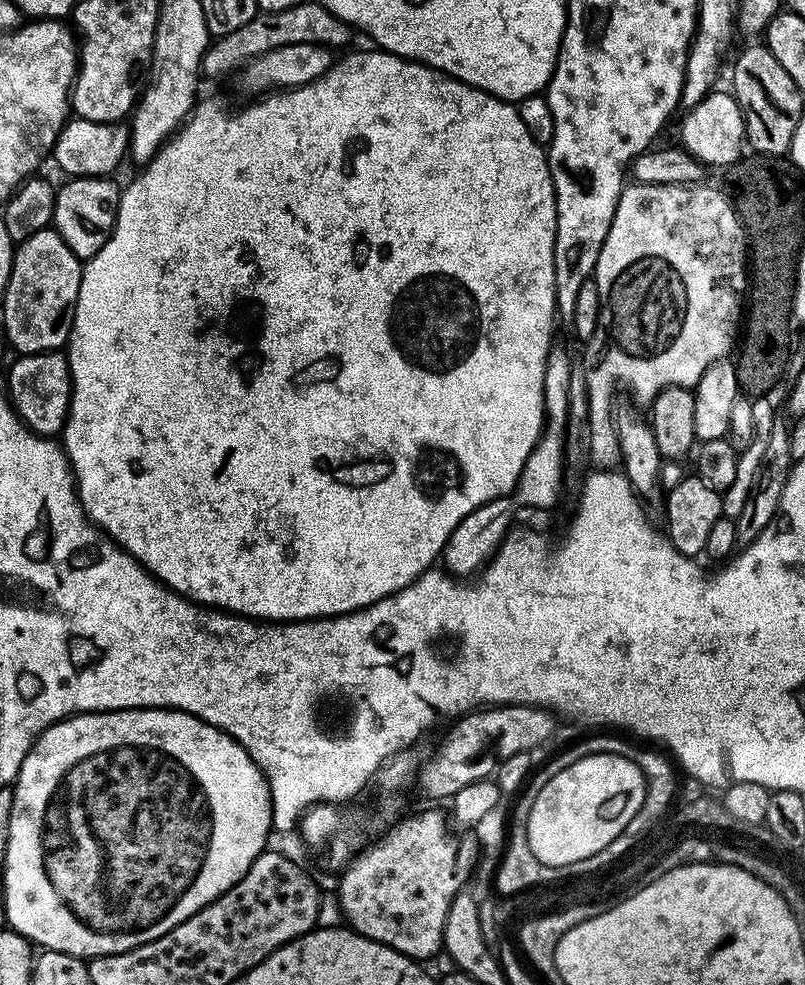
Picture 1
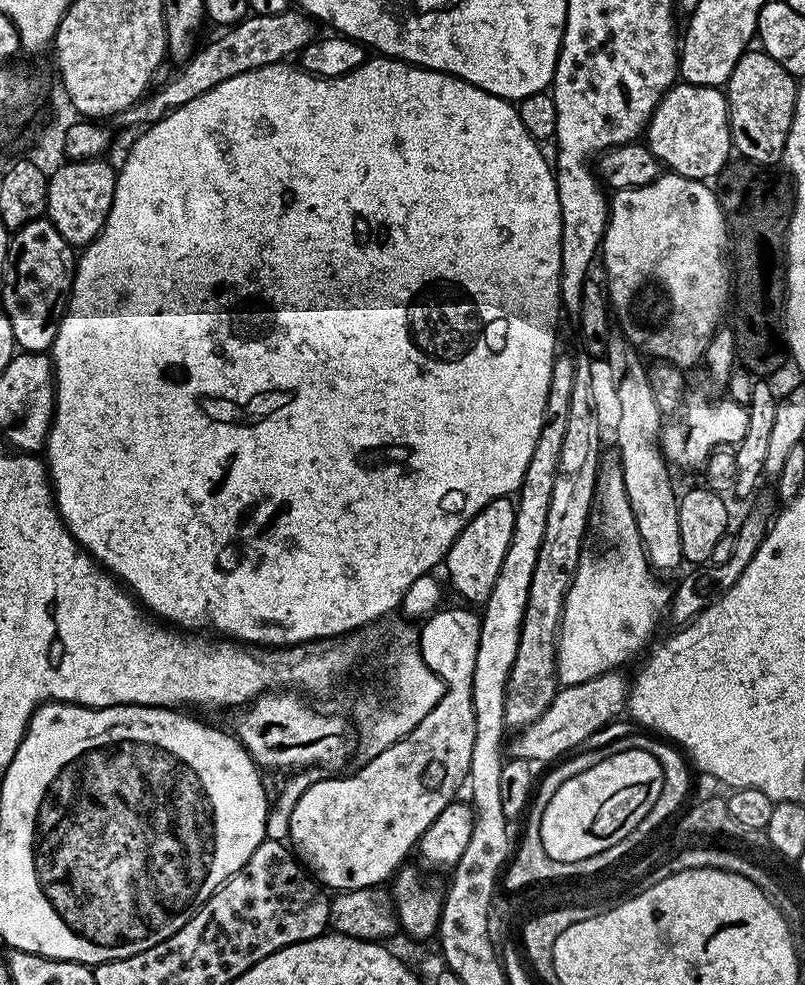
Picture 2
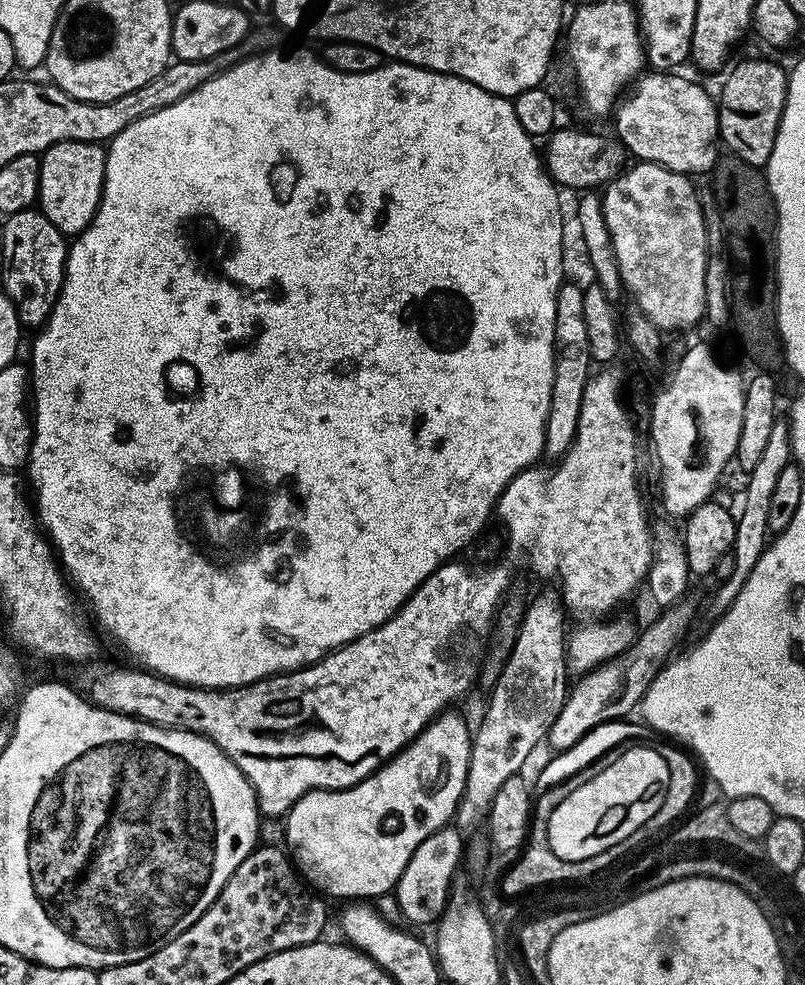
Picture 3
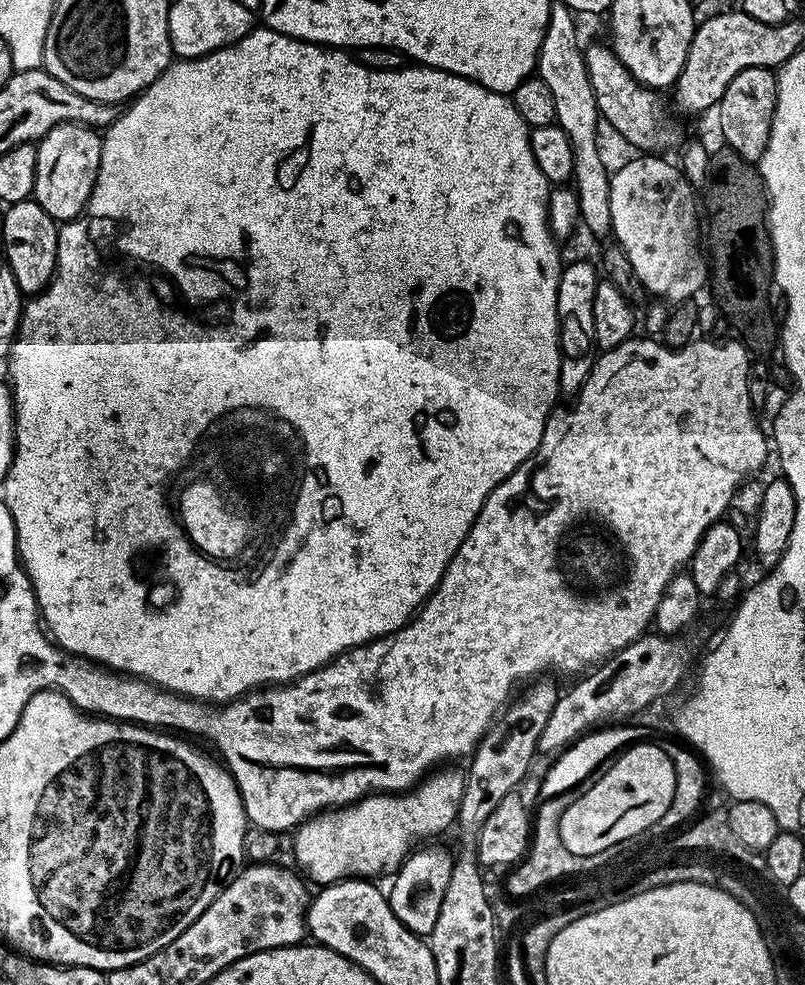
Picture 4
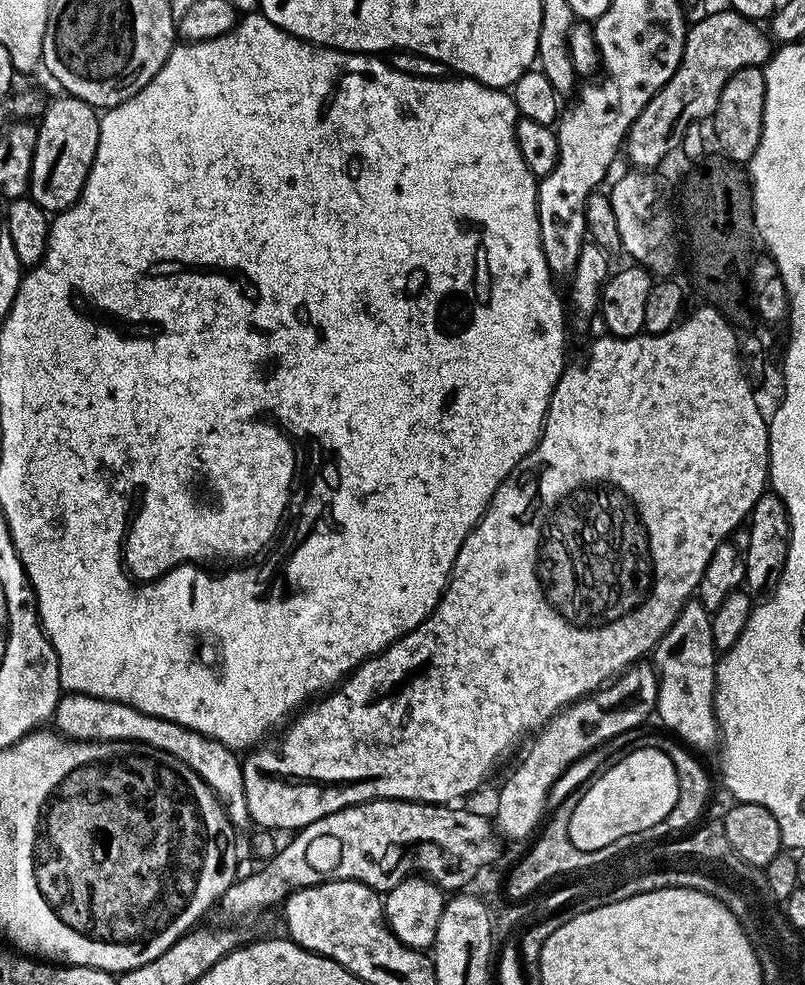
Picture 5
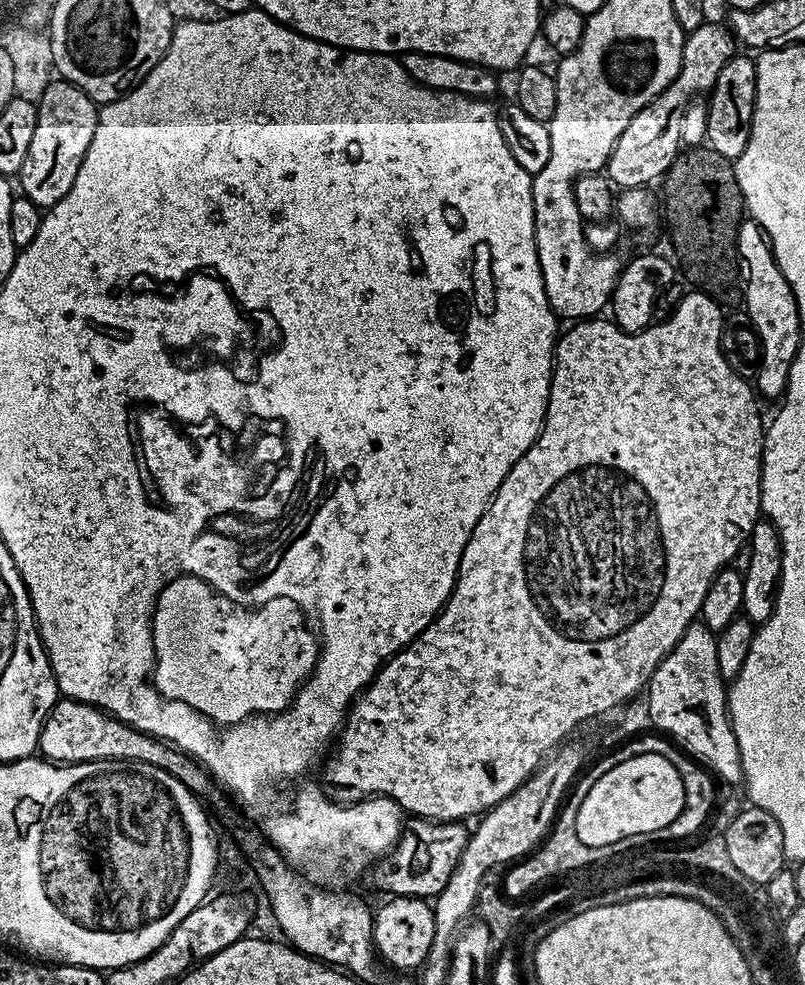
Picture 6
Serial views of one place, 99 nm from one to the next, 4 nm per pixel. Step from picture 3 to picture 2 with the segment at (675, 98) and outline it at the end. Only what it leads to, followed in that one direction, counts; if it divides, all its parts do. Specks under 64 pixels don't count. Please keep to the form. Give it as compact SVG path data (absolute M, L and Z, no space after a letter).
M683 82L673 84L648 120L646 143L661 165L665 169L671 170L675 175L685 176L691 180L711 181L719 176L720 171L730 163L731 156L728 155L733 155L734 152L732 131L728 125L727 95L718 88L694 86Z

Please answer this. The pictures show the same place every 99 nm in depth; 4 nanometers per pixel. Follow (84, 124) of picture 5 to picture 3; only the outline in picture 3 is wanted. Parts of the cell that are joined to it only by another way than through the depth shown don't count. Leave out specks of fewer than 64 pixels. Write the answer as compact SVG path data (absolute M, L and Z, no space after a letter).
M63 140L50 146L40 156L39 211L43 212L65 237L75 238L90 226L100 209L104 193L106 152L101 145L77 140Z

